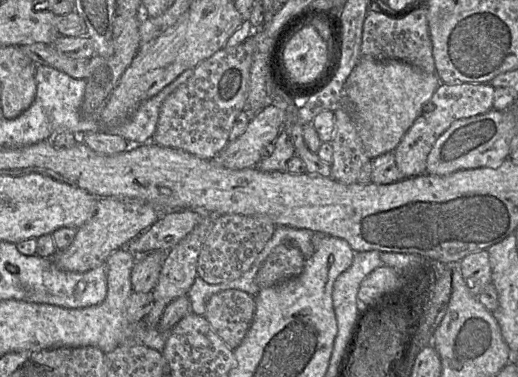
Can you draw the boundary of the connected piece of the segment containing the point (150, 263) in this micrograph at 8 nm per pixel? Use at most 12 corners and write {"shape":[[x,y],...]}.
{"shape":[[168,251],[137,257],[131,272],[135,292],[151,292]]}

